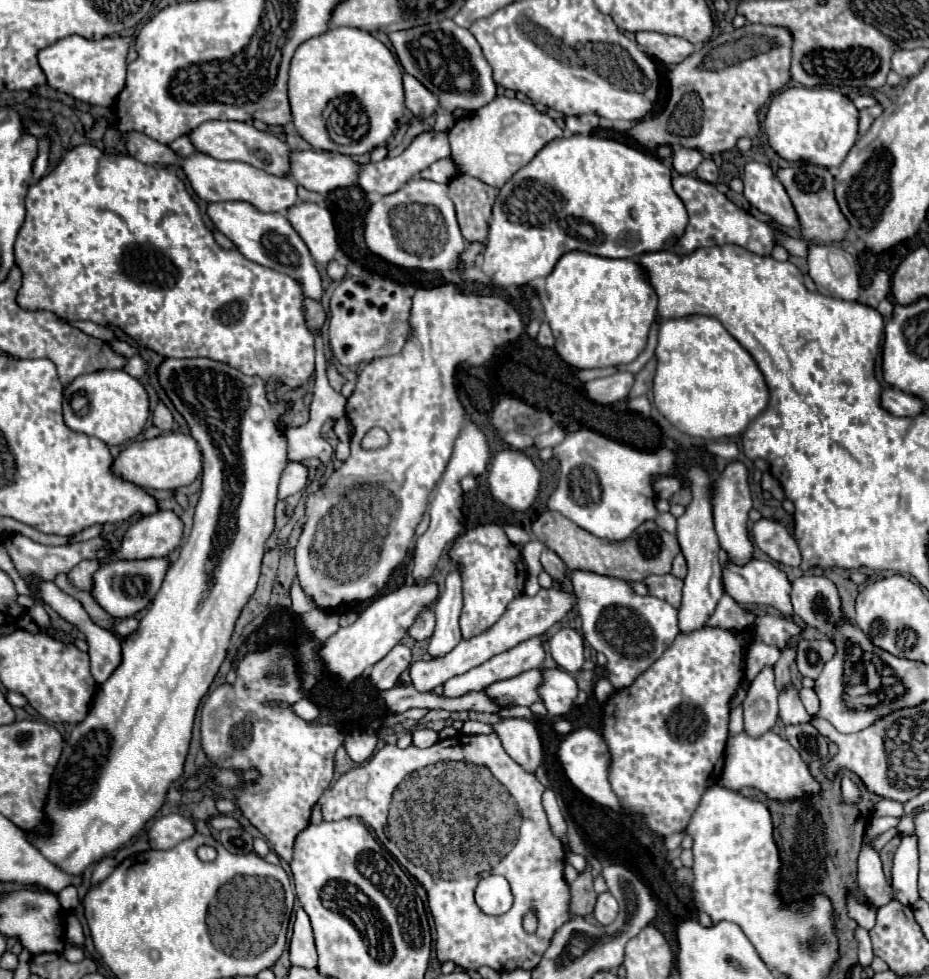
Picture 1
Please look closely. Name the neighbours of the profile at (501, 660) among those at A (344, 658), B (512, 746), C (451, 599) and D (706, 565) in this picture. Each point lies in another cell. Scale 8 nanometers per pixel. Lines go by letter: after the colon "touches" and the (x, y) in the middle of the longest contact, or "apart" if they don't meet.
A: apart
B: apart
C: apart
D: apart

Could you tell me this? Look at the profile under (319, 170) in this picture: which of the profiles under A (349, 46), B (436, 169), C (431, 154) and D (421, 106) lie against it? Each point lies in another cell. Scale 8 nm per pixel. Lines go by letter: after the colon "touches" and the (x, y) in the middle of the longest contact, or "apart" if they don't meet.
A: touches (331, 151)
B: apart
C: touches (357, 174)
D: apart

